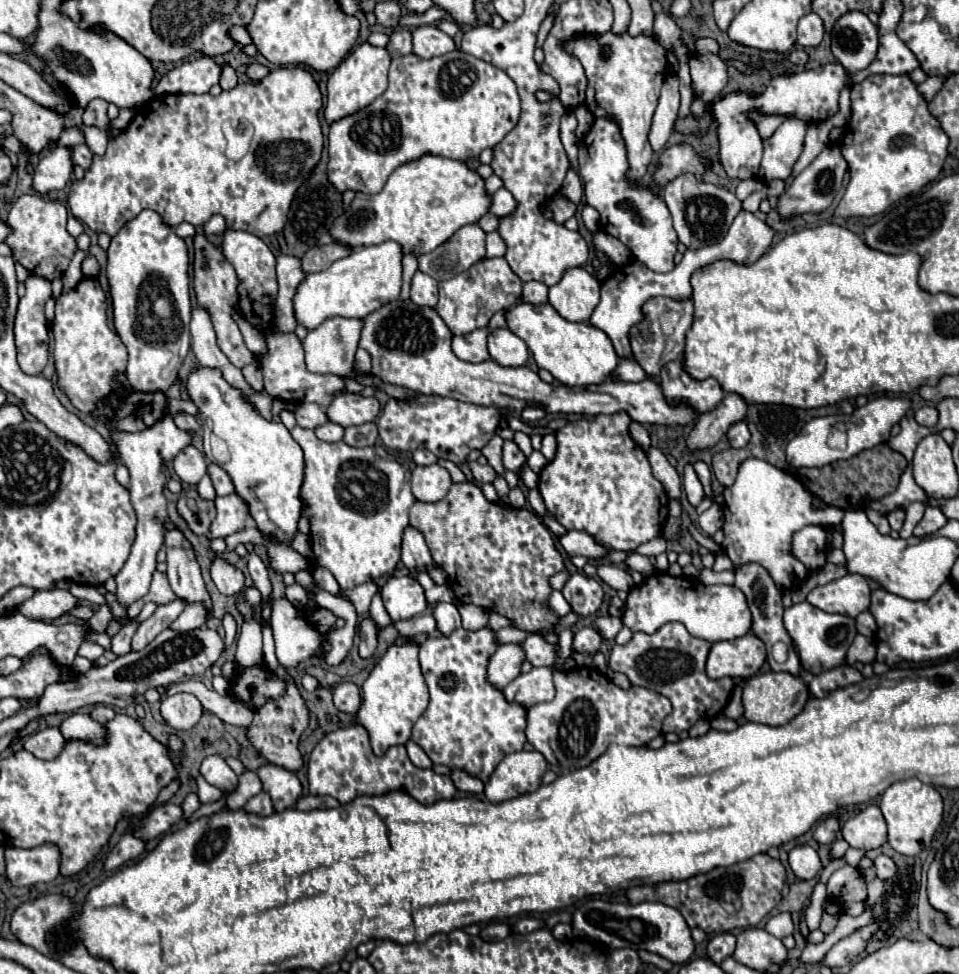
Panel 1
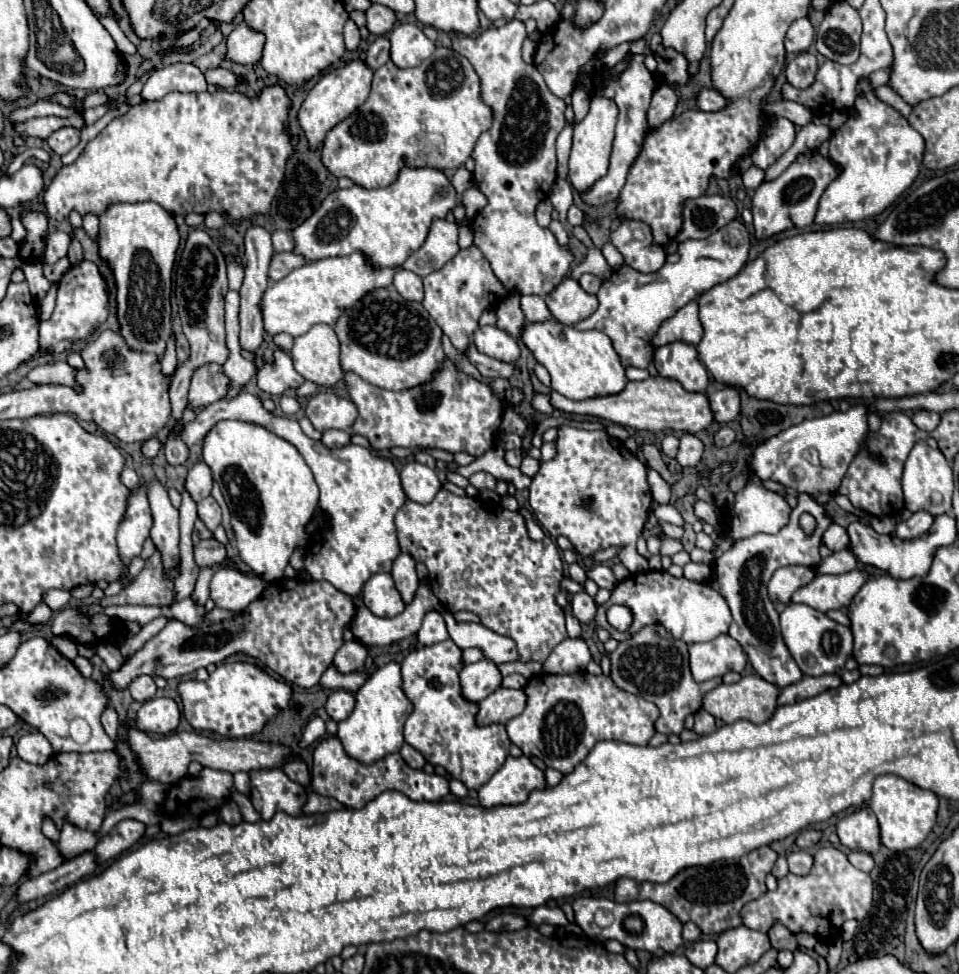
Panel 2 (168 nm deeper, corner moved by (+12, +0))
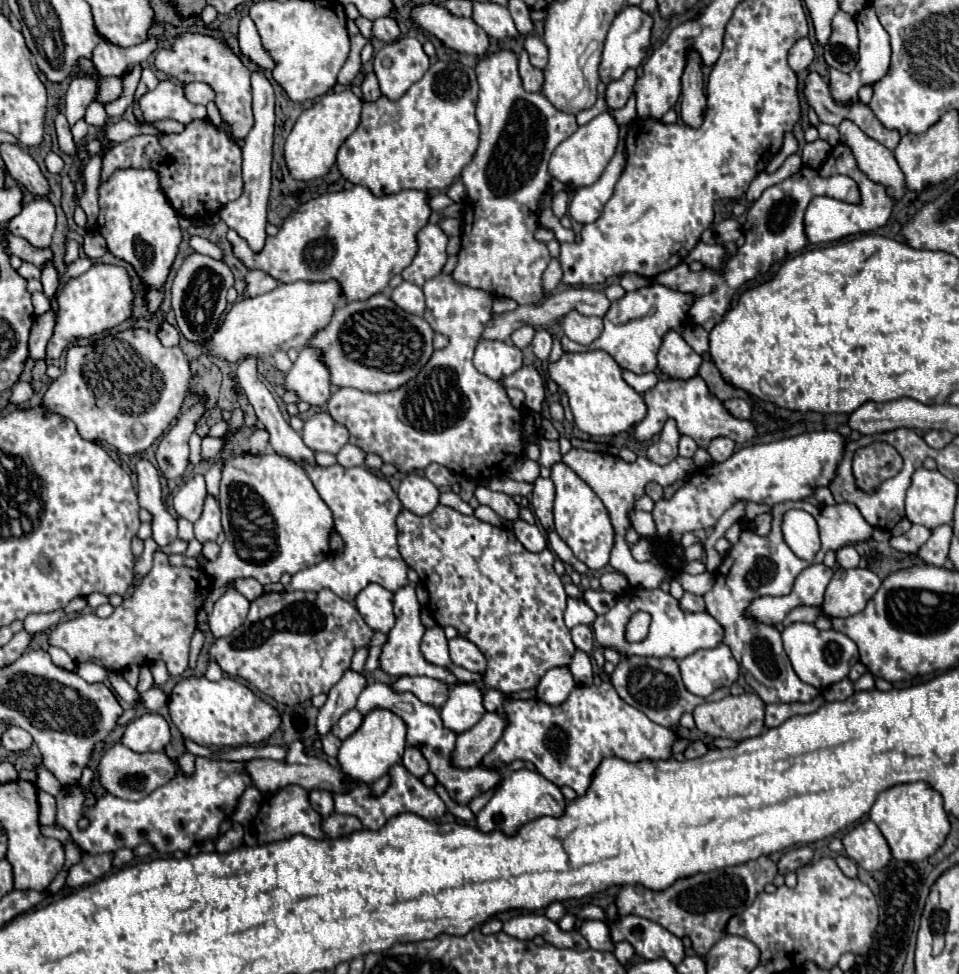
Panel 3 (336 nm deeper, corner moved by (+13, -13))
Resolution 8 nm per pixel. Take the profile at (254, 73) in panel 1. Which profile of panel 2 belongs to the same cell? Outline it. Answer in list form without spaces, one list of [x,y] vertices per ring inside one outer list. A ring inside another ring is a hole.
[[[223,67],[205,71],[205,79],[207,79],[207,83],[213,83],[213,85],[223,87],[223,89],[235,89],[239,85],[237,75],[231,69],[223,69]]]

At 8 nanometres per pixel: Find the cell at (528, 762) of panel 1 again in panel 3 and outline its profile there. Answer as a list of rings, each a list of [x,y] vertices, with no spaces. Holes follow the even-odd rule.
[[[522,768],[518,772],[512,772],[512,776],[504,778],[502,786],[496,790],[492,800],[478,812],[476,822],[478,822],[478,830],[482,830],[482,832],[500,830],[506,836],[514,836],[518,832],[518,828],[522,828],[524,824],[528,824],[540,816],[562,816],[564,808],[566,808],[566,798],[556,784],[552,784],[548,778],[540,776],[540,772]]]

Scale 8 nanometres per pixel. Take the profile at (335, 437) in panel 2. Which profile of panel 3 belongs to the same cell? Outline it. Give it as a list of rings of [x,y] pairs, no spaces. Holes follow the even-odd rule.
[[[346,444],[338,454],[338,464],[340,466],[364,466],[366,460],[366,452],[354,444]]]

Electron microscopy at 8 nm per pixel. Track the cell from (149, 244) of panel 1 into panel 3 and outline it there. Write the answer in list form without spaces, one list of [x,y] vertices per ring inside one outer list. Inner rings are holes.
[[[120,168],[106,182],[100,184],[100,216],[98,228],[108,242],[108,250],[126,260],[150,286],[146,292],[148,308],[158,310],[164,298],[164,282],[168,270],[176,258],[180,244],[178,212],[172,208],[164,192],[160,192],[160,180],[150,168]]]

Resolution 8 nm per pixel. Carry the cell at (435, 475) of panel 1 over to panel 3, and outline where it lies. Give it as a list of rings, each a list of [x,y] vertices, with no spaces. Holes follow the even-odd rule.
[[[408,474],[398,488],[398,498],[406,510],[424,516],[438,506],[438,488],[424,476]]]

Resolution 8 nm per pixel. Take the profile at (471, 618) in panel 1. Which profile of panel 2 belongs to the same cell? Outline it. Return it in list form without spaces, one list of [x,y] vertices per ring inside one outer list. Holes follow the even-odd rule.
[[[449,611],[443,617],[447,623],[449,637],[461,649],[479,647],[479,649],[483,649],[485,657],[497,665],[519,661],[519,651],[517,651],[517,645],[513,643],[513,639],[499,635],[477,623],[459,623],[459,621],[455,621],[453,613],[449,613]]]

